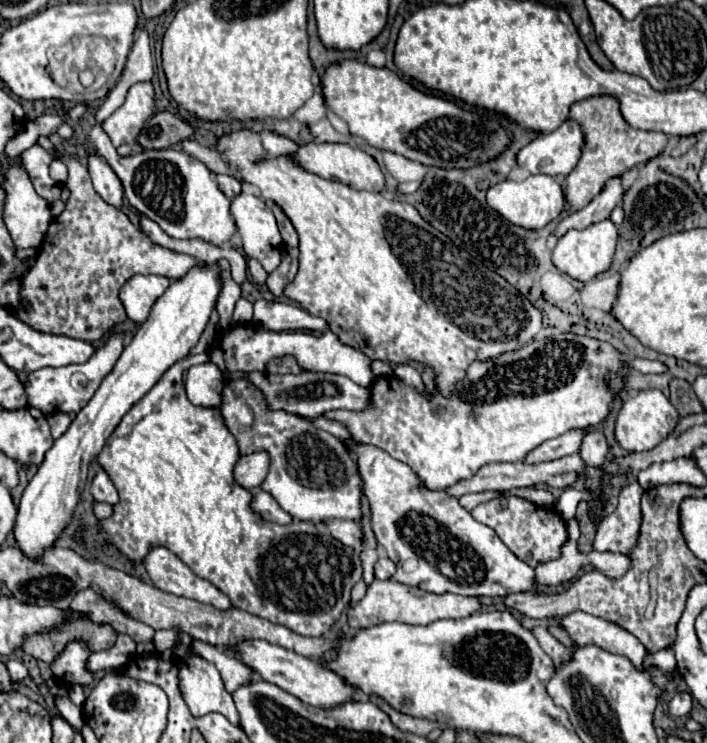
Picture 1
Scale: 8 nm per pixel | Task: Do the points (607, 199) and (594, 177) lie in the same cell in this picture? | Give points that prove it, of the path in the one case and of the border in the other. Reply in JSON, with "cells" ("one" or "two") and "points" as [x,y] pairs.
{"cells":"two","points":[[570,210],[578,211],[585,208],[600,194],[601,189],[604,189],[605,185],[613,177],[622,178]]}

